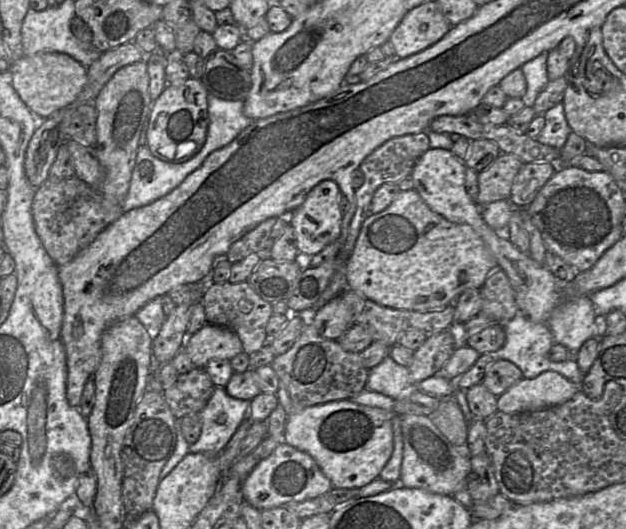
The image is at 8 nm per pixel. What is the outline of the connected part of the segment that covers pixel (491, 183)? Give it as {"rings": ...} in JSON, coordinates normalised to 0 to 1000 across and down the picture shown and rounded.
{"rings":[[[800,289],[780,318],[764,327],[765,365],[759,382],[770,389],[812,378],[835,310],[823,293]]]}

